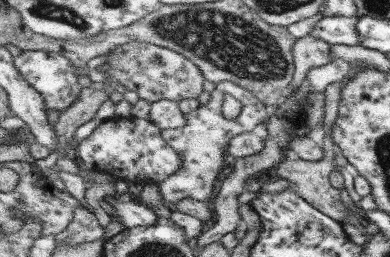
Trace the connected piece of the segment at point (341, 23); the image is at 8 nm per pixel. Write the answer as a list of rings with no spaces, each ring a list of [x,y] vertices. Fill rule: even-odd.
[[[324,16],[318,20],[312,30],[308,32],[310,36],[324,40],[328,44],[346,44],[348,46],[360,45],[358,36],[354,32],[357,17],[345,16]]]

